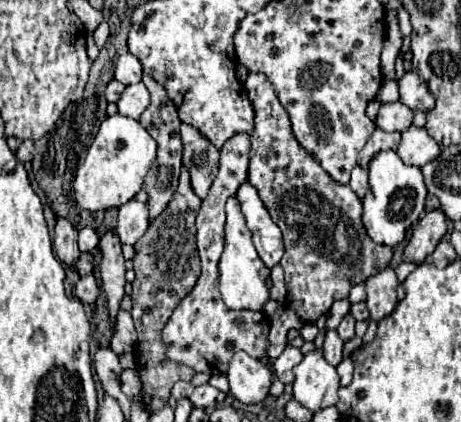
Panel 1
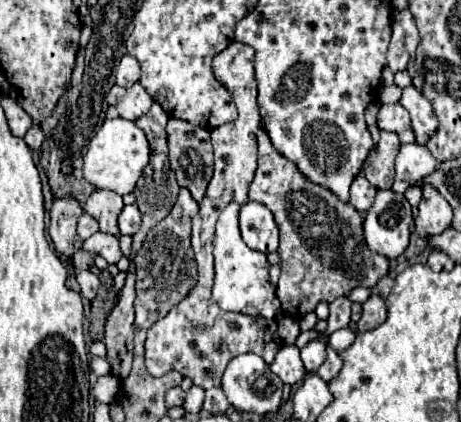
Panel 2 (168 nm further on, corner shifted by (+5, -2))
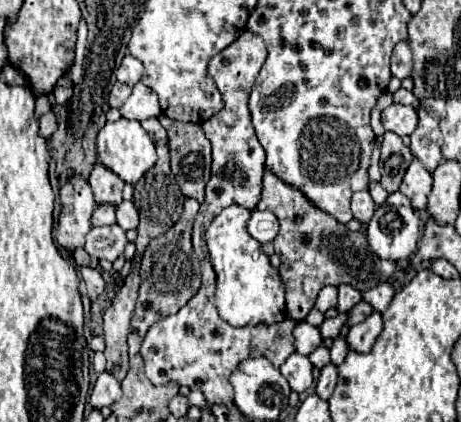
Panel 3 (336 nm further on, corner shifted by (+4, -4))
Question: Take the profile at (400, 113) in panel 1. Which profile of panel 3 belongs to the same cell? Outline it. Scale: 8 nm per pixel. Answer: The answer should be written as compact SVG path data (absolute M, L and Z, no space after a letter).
M391 104L381 112L381 124L385 130L395 132L397 136L407 136L417 128L417 110L415 106Z

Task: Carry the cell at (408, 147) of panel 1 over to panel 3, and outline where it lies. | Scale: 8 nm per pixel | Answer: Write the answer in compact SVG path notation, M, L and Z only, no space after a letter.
M413 158L411 166L407 168L407 172L403 176L399 190L411 198L415 210L425 210L427 194L431 192L431 184L433 184L433 174L417 158Z

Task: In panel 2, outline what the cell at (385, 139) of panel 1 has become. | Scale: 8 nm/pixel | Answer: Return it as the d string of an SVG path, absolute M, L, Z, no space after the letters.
M382 130L380 136L380 144L368 154L362 174L376 188L390 188L394 182L394 162L400 150L400 140L394 132Z

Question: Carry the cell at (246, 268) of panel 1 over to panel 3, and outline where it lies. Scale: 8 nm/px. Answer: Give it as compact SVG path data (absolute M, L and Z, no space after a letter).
M241 206L225 208L207 228L205 240L209 248L209 258L217 274L215 302L219 316L231 326L255 326L255 324L275 324L287 318L285 314L285 288L263 252L261 244L247 234L247 220L251 212Z

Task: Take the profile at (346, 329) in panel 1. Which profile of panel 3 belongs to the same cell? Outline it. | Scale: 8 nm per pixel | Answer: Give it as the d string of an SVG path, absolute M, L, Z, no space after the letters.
M349 284L339 286L339 302L337 302L337 312L339 314L347 314L357 302L361 302L361 292L355 290Z

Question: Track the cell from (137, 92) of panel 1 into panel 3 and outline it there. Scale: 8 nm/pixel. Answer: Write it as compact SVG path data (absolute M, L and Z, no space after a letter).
M135 84L131 96L125 100L125 104L119 108L121 116L127 120L147 120L151 116L159 116L161 108L157 102L157 94L147 88L145 84Z

